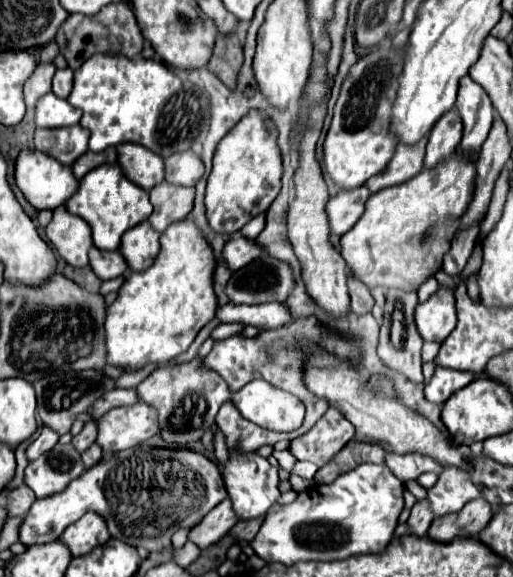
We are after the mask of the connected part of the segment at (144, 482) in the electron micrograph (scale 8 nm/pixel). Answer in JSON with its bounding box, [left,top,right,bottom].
[19,445,227,551]

